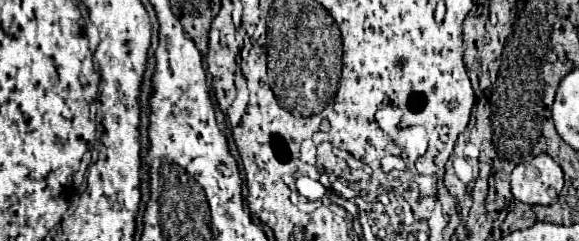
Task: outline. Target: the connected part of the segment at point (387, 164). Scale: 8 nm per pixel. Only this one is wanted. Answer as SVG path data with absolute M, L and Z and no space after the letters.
M386 156L381 162L381 168L384 172L390 172L393 169L403 170L406 168L400 156Z

